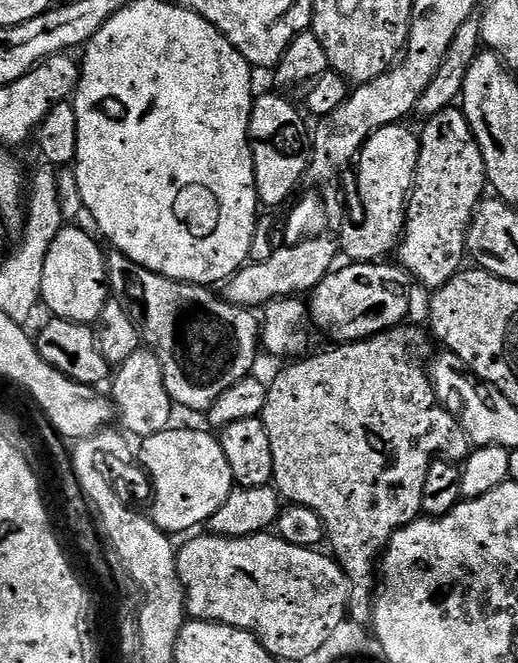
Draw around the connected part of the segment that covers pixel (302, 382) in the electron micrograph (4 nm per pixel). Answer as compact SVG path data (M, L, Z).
M408 327L390 328L387 332L379 332L377 336L371 336L369 340L344 342L339 346L332 346L329 352L320 352L317 356L305 355L303 358L289 363L292 365L282 369L277 374L276 381L271 381L268 384L268 397L262 413L266 434L270 434L270 454L274 454L274 470L272 471L274 487L287 503L306 506L310 510L314 510L314 514L318 514L318 518L322 518L326 529L327 543L329 545L332 543L333 550L331 549L331 551L335 553L334 559L348 580L350 596L353 601L371 601L373 599L374 589L378 584L378 557L387 549L388 543L392 541L392 536L398 529L405 528L421 515L422 482L426 478L433 459L441 456L452 462L460 462L467 457L470 451L468 435L460 427L459 419L448 409L437 406L436 391L432 389L429 373L426 371L425 365L423 368L416 361L415 354L412 353L415 348L423 346L424 336L418 329Z

